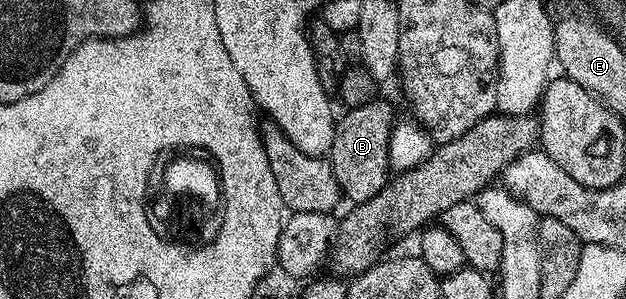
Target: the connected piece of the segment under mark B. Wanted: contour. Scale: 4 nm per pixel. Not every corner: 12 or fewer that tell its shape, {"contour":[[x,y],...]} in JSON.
{"contour":[[383,97],[336,119],[341,196],[365,203],[390,182],[394,122]]}

